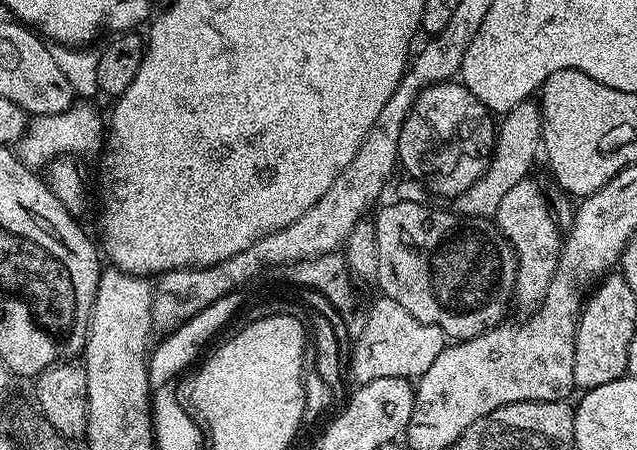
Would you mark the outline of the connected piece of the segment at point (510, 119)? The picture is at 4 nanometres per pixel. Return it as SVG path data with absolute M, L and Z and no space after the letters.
M533 98L519 102L511 111L504 113L496 125L493 154L487 170L475 183L467 186L463 194L452 197L452 211L459 216L496 217L503 197L532 173L529 171L533 168L533 159L539 156L542 148L540 103Z

